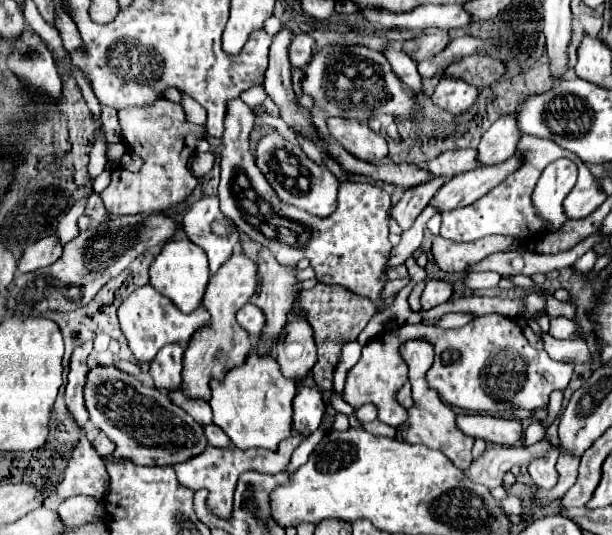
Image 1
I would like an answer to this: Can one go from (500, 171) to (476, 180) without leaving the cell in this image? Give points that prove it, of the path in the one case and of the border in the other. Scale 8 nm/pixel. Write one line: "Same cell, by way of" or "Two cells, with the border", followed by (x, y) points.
Same cell, by way of (488, 175)

